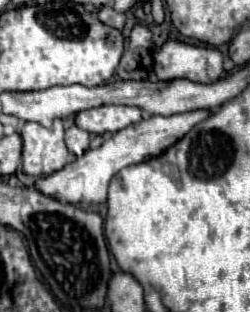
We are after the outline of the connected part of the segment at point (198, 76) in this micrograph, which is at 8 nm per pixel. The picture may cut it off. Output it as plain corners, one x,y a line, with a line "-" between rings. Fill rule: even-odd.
166,41
154,55
154,73
160,81
190,79
194,83
208,85
224,75
222,53
214,47

